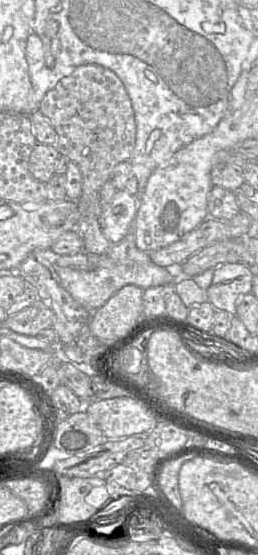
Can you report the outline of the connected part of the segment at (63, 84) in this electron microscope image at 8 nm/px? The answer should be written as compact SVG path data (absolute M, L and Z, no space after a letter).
M85 64L60 79L39 102L38 110L57 134L56 150L80 169L82 195L77 200L76 232L83 237L89 206L96 201L113 168L128 161L132 155L136 124L131 101L123 83L113 71L96 64Z

